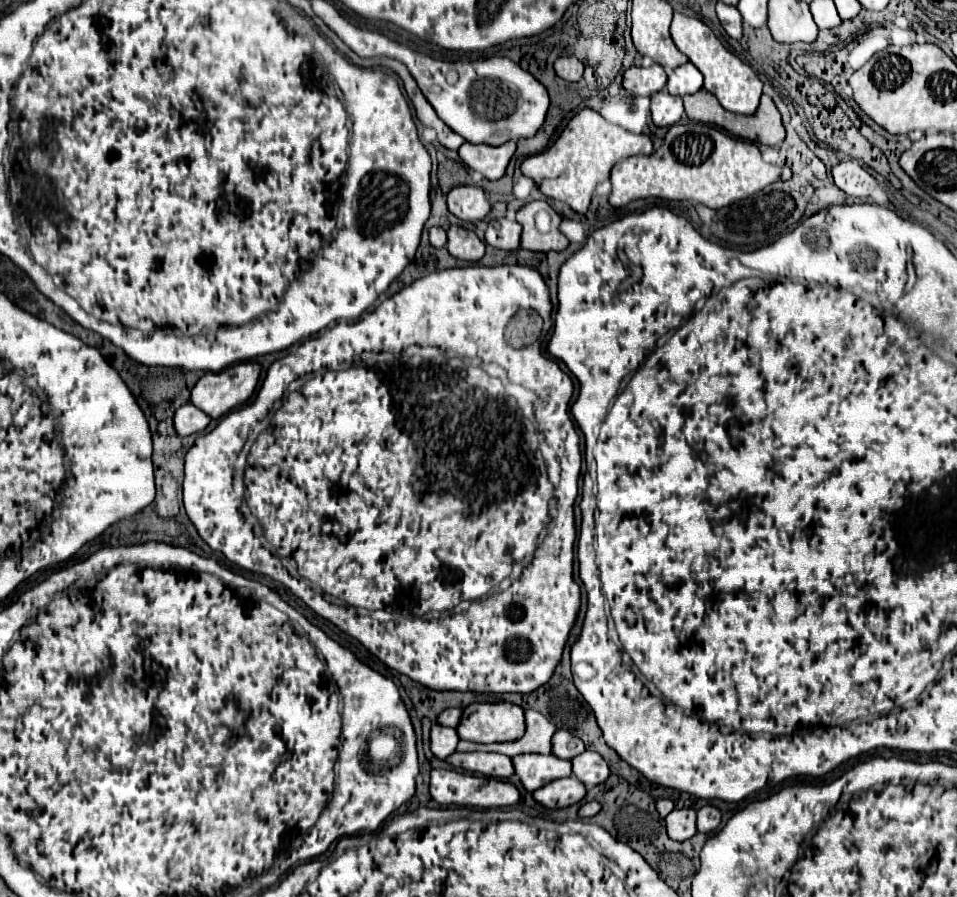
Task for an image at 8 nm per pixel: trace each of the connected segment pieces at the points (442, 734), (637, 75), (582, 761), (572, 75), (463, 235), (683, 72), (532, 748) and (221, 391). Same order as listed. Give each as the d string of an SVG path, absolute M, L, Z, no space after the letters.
M432 725L432 731L430 731L430 751L438 759L446 759L450 753L454 753L456 745L458 745L456 729L442 727L442 725Z
M654 63L652 67L644 69L644 67L630 67L624 71L624 79L622 85L626 91L632 91L634 95L642 95L642 97L650 97L658 91L664 89L666 85L666 73L664 69Z
M586 751L586 753L578 755L578 757L574 757L570 763L572 763L572 775L580 783L584 783L586 787L600 785L610 775L608 763L594 751Z
M560 57L560 59L556 59L554 69L556 69L556 75L562 77L564 81L580 81L580 77L584 73L584 65L576 57Z
M452 225L448 229L448 253L462 261L480 261L484 257L484 241L478 239L478 235L470 229Z
M686 63L678 69L672 71L672 75L668 75L668 85L666 85L668 93L672 95L690 95L702 89L702 73L692 65Z
M526 711L526 733L524 737L510 741L510 743L498 743L498 745L484 745L484 751L492 753L504 753L508 757L520 755L520 753L550 753L550 739L556 727L536 711Z
M238 363L218 373L206 373L194 385L190 403L208 417L218 419L250 399L258 377L260 365L256 363Z

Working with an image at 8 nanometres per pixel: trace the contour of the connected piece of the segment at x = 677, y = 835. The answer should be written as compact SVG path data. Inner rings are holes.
M674 809L666 817L668 837L674 841L686 841L696 833L696 811L694 809Z

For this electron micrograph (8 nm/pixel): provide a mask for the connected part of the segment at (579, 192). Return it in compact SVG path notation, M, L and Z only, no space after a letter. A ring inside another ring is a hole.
M582 109L562 131L562 135L554 141L552 147L544 149L542 153L530 155L522 163L522 173L536 181L538 189L556 201L564 201L576 213L586 213L598 183L606 181L610 169L626 157L632 155L650 155L652 141L648 135L636 135L620 125L608 123L598 111Z

